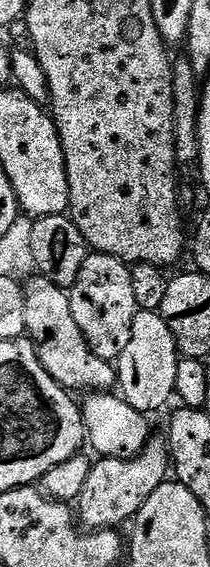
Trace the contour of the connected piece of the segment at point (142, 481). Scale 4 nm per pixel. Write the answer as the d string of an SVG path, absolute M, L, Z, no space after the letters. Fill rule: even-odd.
M150 439L144 450L131 460L119 460L116 458L98 459L90 467L87 474L87 486L83 486L81 496L75 502L75 512L79 517L80 523L89 530L113 530L118 527L116 524L121 524L124 520L125 523L132 521L137 511L143 506L143 502L147 502L147 498L151 498L151 494L155 494L155 490L159 490L159 486L166 483L168 476L165 475L170 475L170 472L171 453L168 443L164 439Z

